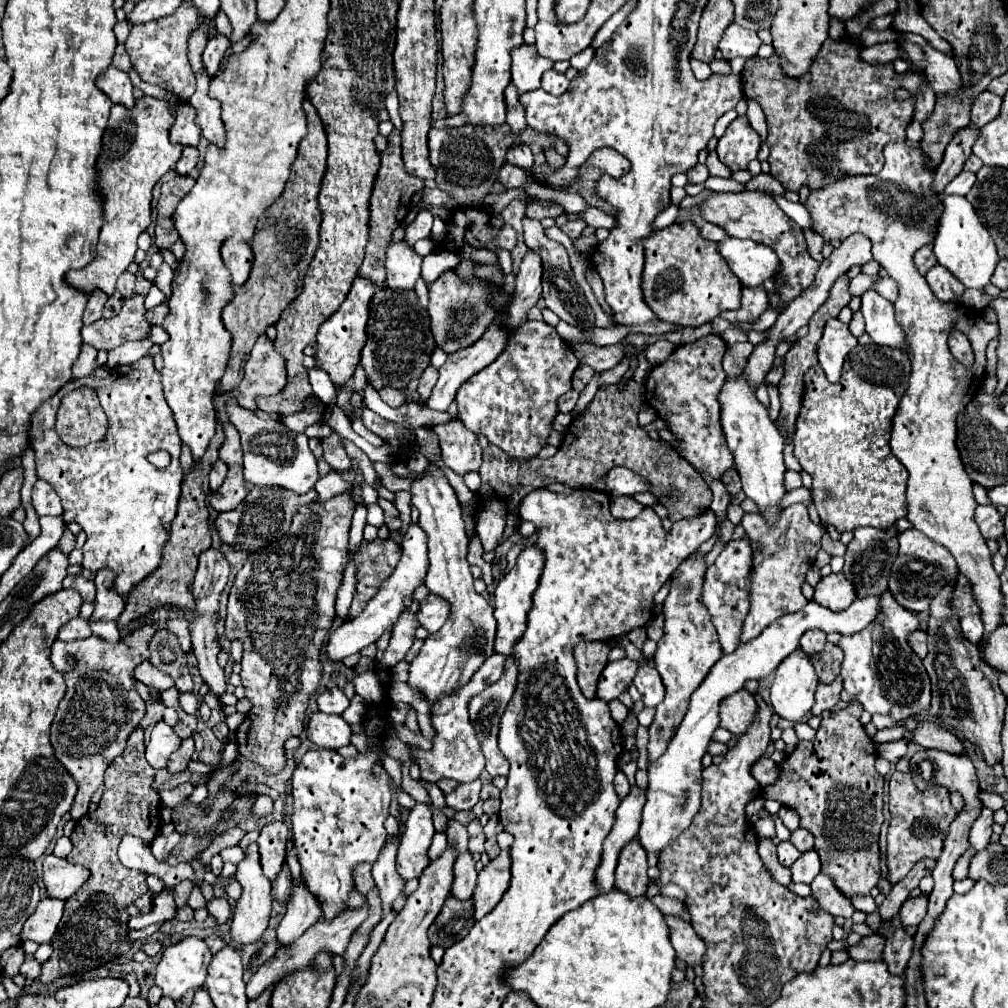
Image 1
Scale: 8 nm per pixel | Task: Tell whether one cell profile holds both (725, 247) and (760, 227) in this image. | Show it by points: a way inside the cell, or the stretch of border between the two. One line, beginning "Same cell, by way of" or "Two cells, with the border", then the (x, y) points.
Two cells, with the border (730, 238), (751, 239), (756, 241), (756, 243), (771, 247), (780, 260), (778, 276), (775, 279)

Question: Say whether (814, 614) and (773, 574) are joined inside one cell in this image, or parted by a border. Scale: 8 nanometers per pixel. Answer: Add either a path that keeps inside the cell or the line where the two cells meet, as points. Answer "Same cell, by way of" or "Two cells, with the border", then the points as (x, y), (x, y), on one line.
Two cells, with the border (743, 642), (751, 641), (754, 637), (758, 637), (768, 625), (772, 624), (772, 621), (776, 621), (782, 615), (797, 613), (809, 602)

